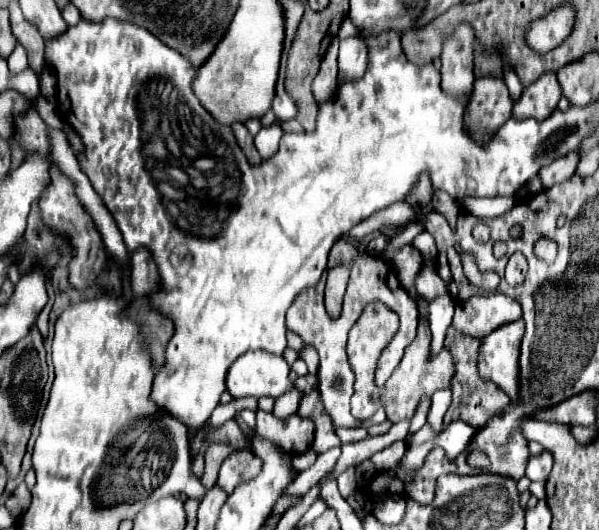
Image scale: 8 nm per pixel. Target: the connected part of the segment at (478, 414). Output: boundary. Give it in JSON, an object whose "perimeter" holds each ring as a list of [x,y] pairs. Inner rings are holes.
{"perimeter":[[[452,326],[446,330],[446,338],[444,338],[444,346],[450,350],[450,354],[454,356],[456,362],[456,376],[452,380],[452,404],[444,416],[444,424],[452,422],[452,420],[464,420],[474,428],[480,428],[482,424],[486,424],[498,410],[502,410],[510,398],[506,392],[502,392],[494,382],[482,380],[478,374],[478,346],[480,346],[480,338],[474,336],[466,336],[458,330],[454,330]]]}

